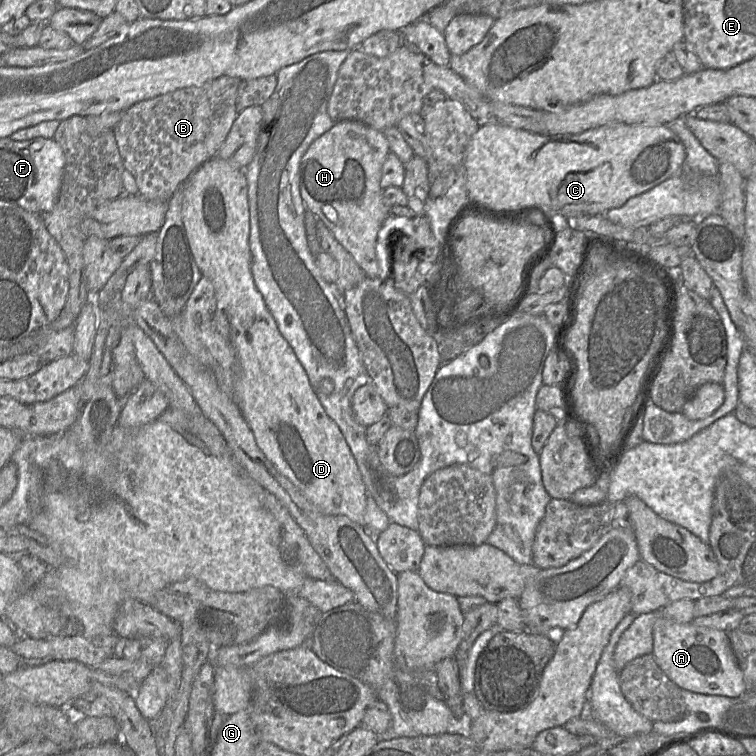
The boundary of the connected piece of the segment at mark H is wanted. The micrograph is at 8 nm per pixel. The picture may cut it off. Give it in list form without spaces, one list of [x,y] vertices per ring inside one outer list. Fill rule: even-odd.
[[[343,120],[335,122],[330,130],[309,146],[300,164],[300,194],[305,208],[324,223],[370,278],[379,275],[376,240],[391,208],[385,204],[384,189],[380,186],[382,166],[389,153],[389,143],[382,131],[359,121]]]

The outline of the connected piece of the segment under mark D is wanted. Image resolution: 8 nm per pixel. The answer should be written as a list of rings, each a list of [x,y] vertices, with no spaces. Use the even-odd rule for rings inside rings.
[[[218,157],[202,164],[186,180],[182,219],[195,263],[214,286],[217,301],[214,325],[232,345],[237,357],[233,399],[251,428],[258,447],[276,470],[292,482],[322,513],[344,515],[366,528],[364,515],[367,490],[355,458],[338,425],[327,415],[307,373],[280,333],[262,294],[255,286],[251,272],[250,211],[245,170],[238,169]]]

